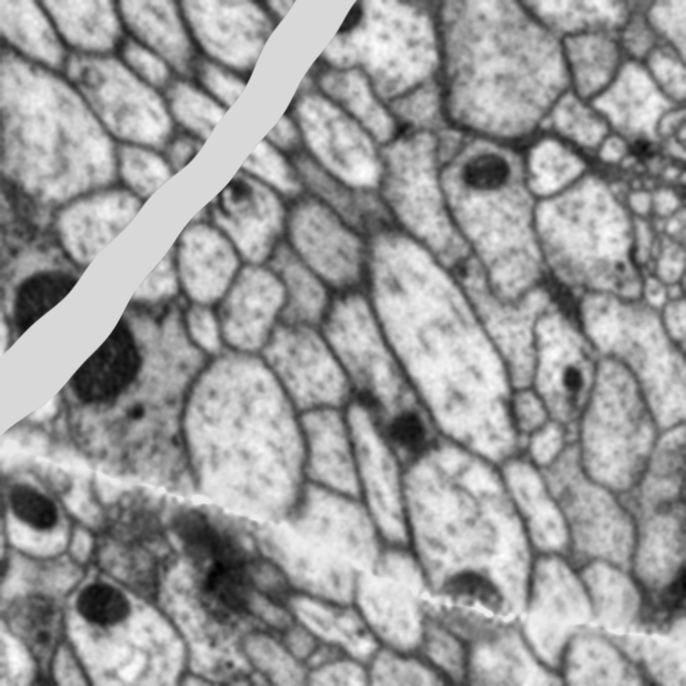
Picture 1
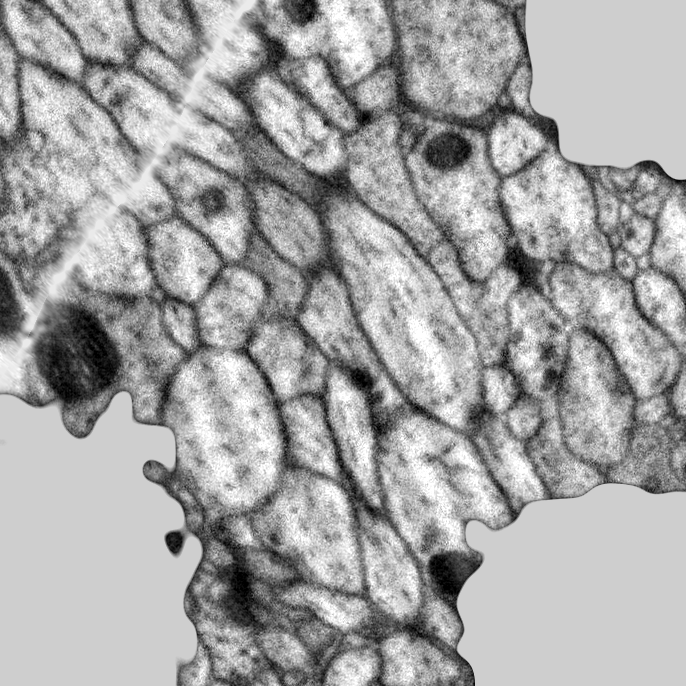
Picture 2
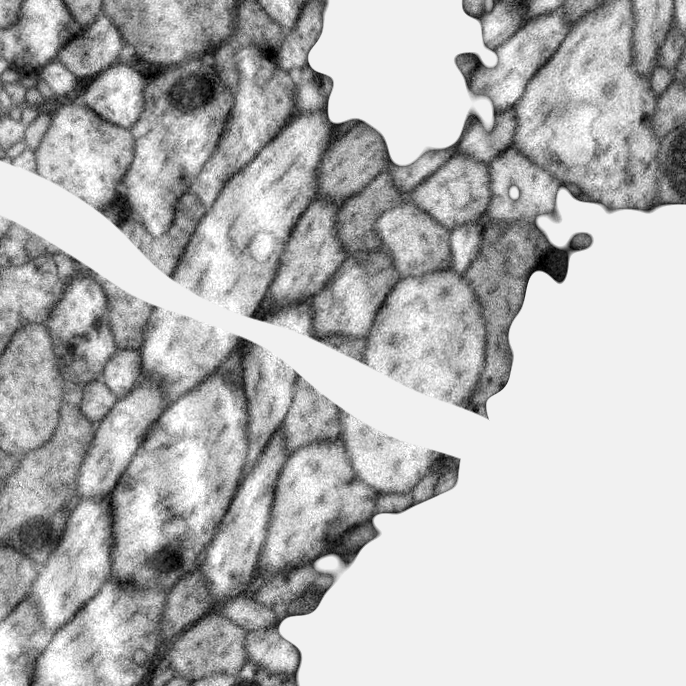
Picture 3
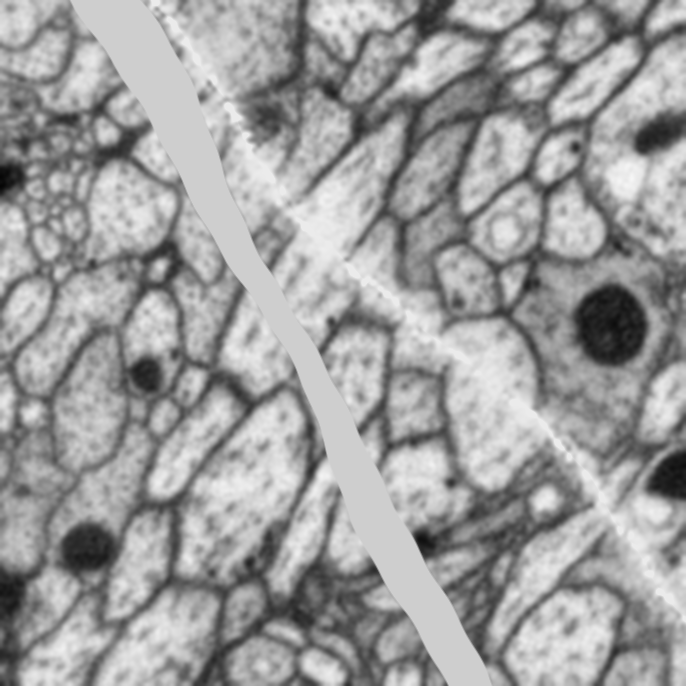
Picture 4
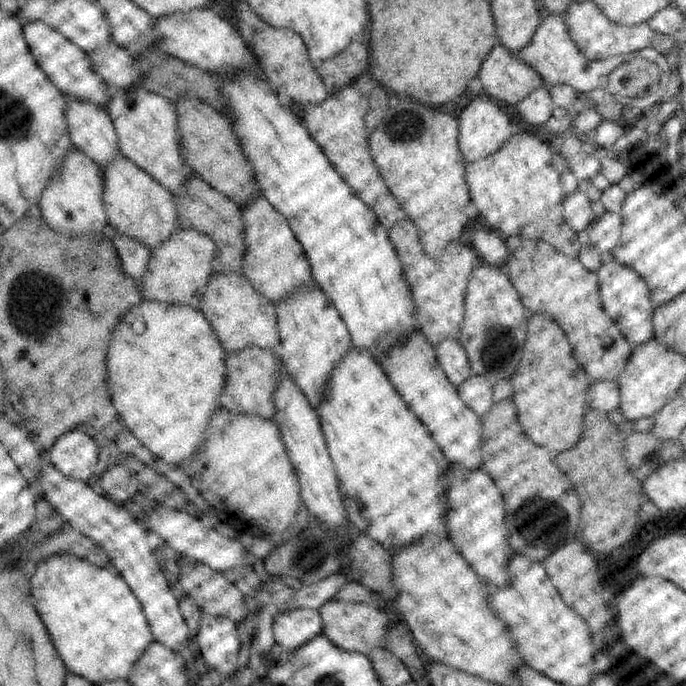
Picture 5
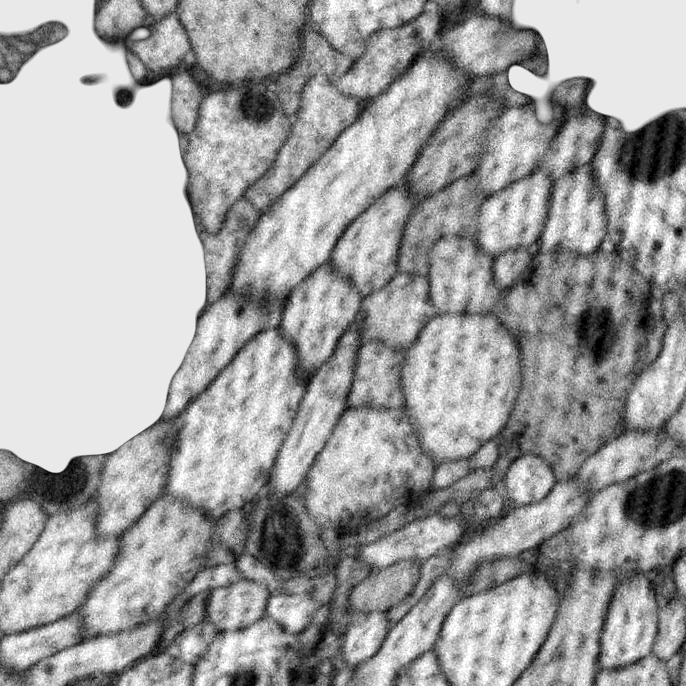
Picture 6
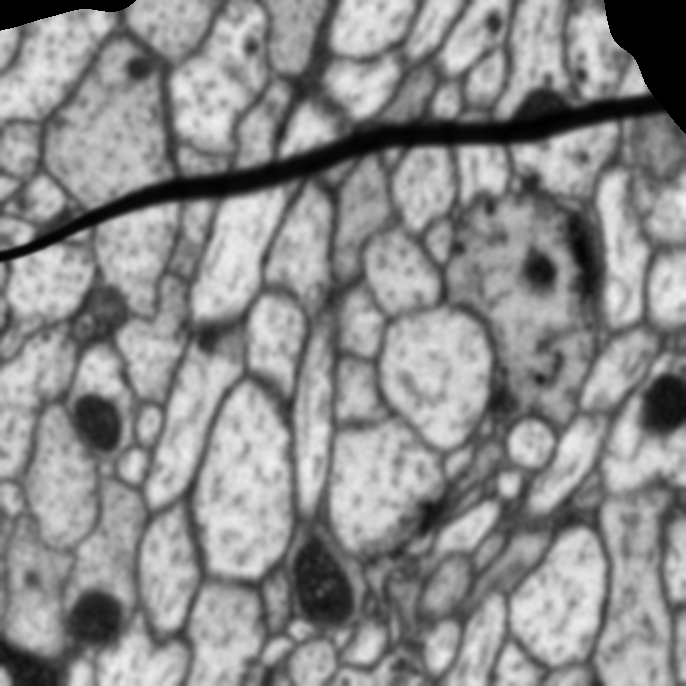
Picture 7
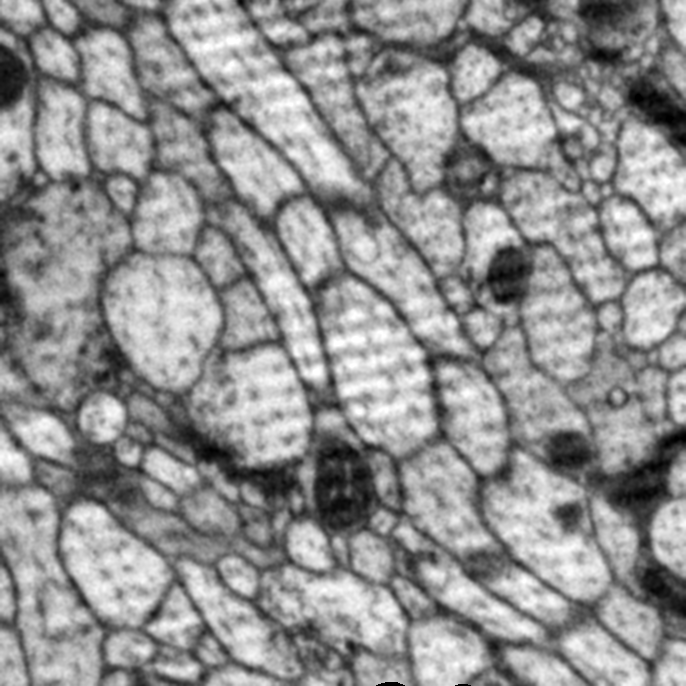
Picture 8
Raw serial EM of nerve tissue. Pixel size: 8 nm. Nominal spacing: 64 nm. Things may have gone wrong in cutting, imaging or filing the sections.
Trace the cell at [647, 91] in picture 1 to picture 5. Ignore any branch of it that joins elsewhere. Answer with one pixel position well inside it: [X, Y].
[552, 54]

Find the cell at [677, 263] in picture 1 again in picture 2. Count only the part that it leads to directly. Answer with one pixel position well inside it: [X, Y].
[637, 234]

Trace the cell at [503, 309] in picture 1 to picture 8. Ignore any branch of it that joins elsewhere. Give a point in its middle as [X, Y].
[432, 222]

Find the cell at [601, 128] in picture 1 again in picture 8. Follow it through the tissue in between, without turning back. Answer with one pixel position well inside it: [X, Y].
[491, 13]

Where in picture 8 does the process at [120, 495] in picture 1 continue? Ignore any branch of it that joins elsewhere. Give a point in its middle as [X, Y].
[102, 417]

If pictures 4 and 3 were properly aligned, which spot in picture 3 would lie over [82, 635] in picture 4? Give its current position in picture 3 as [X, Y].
[35, 625]

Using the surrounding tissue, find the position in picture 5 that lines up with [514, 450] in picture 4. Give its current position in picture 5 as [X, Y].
[159, 432]

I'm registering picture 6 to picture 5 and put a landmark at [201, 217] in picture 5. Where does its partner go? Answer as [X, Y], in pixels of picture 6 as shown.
[439, 227]

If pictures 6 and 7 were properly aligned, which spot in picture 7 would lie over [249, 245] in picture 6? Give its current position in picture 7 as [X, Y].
[183, 316]

